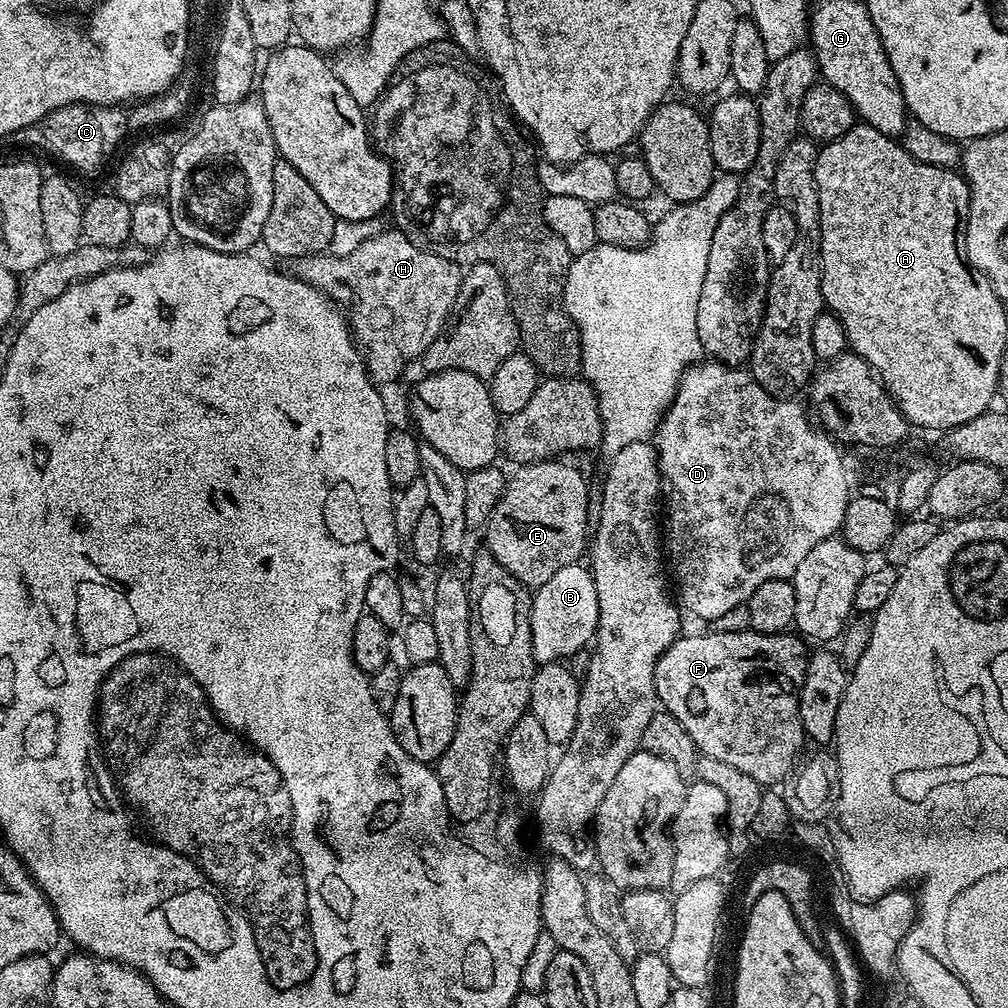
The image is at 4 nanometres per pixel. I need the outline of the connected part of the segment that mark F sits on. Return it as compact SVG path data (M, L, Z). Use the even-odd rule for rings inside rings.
M705 630L701 636L681 635L657 660L654 682L659 707L682 722L686 734L690 734L703 755L734 766L742 776L754 778L761 786L776 786L797 767L796 755L806 744L800 717L800 687L808 669L810 648L807 646L799 635L788 632L763 636L751 630Z

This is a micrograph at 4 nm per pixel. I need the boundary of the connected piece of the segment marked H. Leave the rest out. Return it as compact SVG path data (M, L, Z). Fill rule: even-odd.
M385 230L370 238L370 242L362 242L362 246L345 256L300 256L291 261L290 272L297 280L317 288L333 304L343 309L352 338L363 355L364 365L368 367L368 376L373 384L385 386L384 384L399 378L400 371L404 368L404 360L410 359L416 351L417 355L428 348L430 342L438 338L438 334L448 323L448 315L458 298L462 268L438 254L414 246L414 242L410 242L406 234L398 230Z

